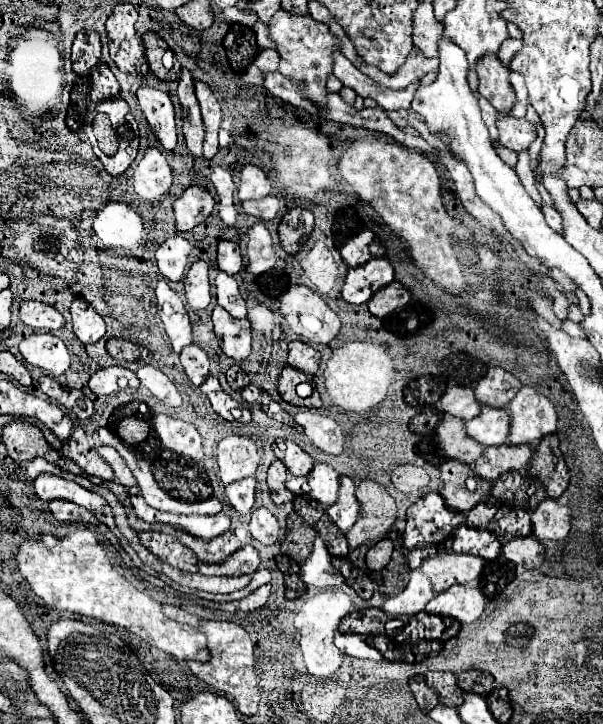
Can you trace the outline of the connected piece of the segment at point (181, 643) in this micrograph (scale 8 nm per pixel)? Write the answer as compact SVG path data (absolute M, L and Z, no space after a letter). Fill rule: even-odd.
M77 528L65 538L59 538L55 548L47 548L41 538L25 538L17 552L15 562L19 566L21 576L29 582L31 590L51 608L67 610L75 614L93 616L101 622L109 622L115 626L121 626L133 634L137 634L141 640L153 644L155 648L169 652L177 658L189 658L189 660L209 660L209 650L205 644L205 636L199 630L193 630L185 624L179 624L171 618L167 618L161 612L162 604L171 602L173 593L165 594L163 589L153 594L157 600L149 598L141 590L137 590L133 584L129 584L109 562L105 550L97 542L95 534L89 528Z

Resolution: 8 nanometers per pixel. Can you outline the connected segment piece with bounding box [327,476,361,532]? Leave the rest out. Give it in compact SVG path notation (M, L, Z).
M341 476L339 498L333 506L327 508L327 514L341 532L347 532L355 524L359 512L361 512L361 506L359 506L359 500L355 498L355 484L349 476Z

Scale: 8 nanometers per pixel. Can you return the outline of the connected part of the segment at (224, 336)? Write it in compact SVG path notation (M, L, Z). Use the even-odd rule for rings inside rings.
M221 306L213 308L213 324L219 346L233 360L243 360L251 352L251 326L249 320L231 318Z

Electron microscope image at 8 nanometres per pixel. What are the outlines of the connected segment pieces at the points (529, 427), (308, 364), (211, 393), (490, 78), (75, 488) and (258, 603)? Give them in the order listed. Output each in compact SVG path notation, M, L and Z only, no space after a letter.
M523 386L509 402L511 434L509 444L537 446L545 434L555 432L557 412L553 402L533 386Z
M295 340L289 344L289 360L287 360L289 366L313 376L319 370L319 360L321 360L321 354L313 346L301 340Z
M209 374L209 376L205 378L205 382L201 384L201 390L207 394L211 406L215 408L215 412L217 412L221 418L225 418L225 420L229 420L229 422L233 422L233 420L237 420L237 422L249 422L249 420L251 420L249 408L245 408L241 402L233 400L233 398L221 388L221 384L219 384L219 380L217 380L215 376Z
M485 56L475 66L479 74L479 88L477 92L487 98L499 114L505 114L517 102L515 92L509 84L509 70L501 64L497 56Z
M39 474L33 484L35 484L35 494L41 500L63 498L63 500L75 502L75 504L91 510L99 518L99 522L103 522L119 538L121 546L128 554L131 546L129 546L127 539L117 530L115 520L113 520L113 512L111 512L109 504L105 502L105 498L101 498L99 494L93 494L91 490L85 490L83 486L79 486L75 482L63 480L59 476L55 476L55 474Z
M265 584L265 586L257 588L255 592L251 592L247 598L243 598L243 600L239 602L239 608L241 608L243 612L253 612L253 610L261 608L261 606L267 602L269 594L271 594L271 584Z

